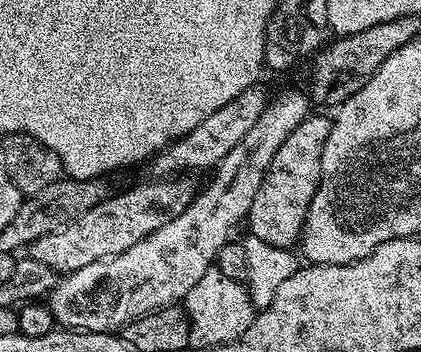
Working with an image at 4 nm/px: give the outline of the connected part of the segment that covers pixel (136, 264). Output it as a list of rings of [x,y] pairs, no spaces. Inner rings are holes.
[[[290,89],[271,100],[265,111],[256,119],[256,123],[248,130],[248,135],[213,170],[210,182],[206,190],[199,192],[194,202],[187,207],[176,219],[164,223],[152,235],[140,239],[140,243],[134,243],[115,257],[106,257],[96,263],[88,263],[88,267],[80,267],[76,271],[65,274],[58,284],[48,294],[48,304],[55,322],[63,330],[81,331],[83,333],[113,333],[125,330],[138,317],[145,313],[155,313],[158,309],[164,309],[168,305],[178,305],[185,302],[188,291],[204,279],[206,273],[215,268],[220,247],[227,245],[235,236],[238,224],[245,222],[250,215],[252,199],[256,199],[256,191],[260,191],[264,175],[276,155],[280,151],[280,143],[300,127],[300,123],[311,116],[312,102],[305,92],[298,89]]]

